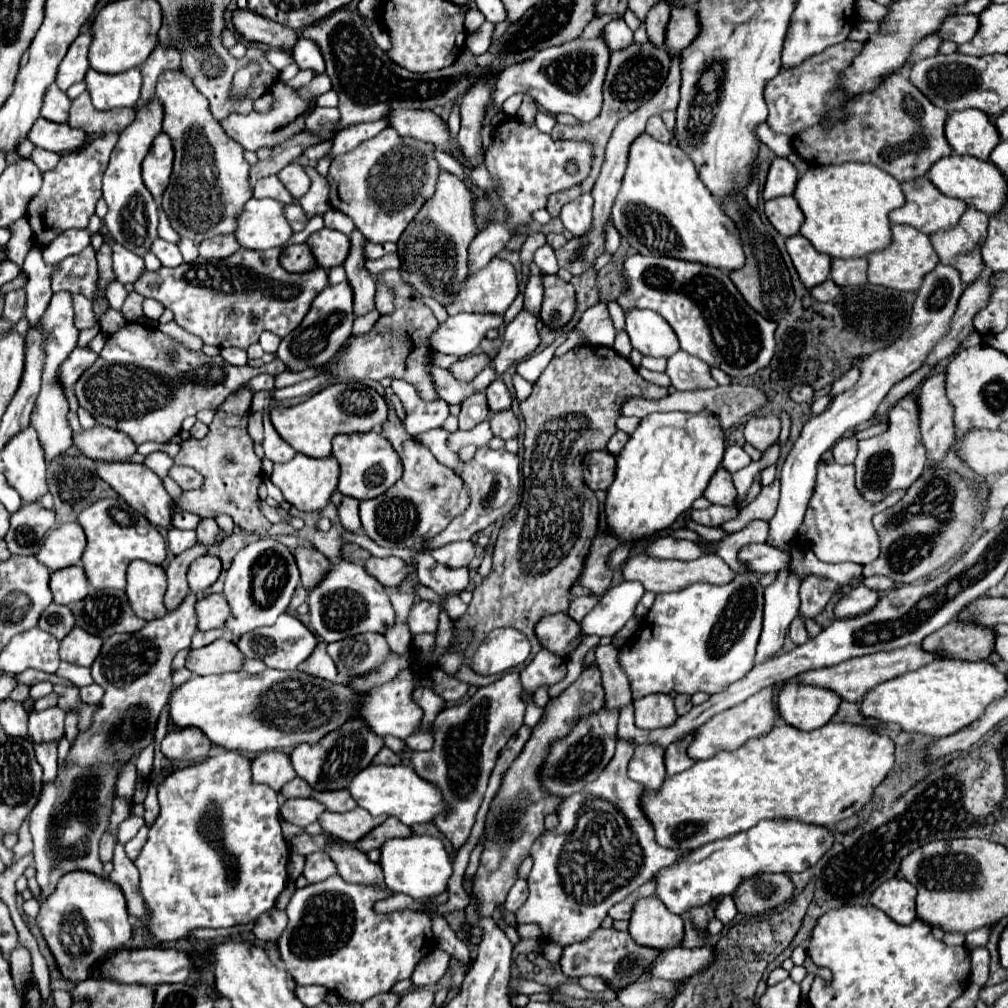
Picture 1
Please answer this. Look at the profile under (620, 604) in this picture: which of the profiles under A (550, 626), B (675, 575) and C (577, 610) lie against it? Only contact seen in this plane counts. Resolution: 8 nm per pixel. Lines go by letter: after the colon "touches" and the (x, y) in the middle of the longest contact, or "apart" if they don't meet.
A: touches (578, 634)
B: touches (637, 581)
C: touches (589, 611)

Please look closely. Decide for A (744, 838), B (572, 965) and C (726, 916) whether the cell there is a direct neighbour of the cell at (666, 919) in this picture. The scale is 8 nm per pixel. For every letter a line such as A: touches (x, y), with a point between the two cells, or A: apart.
A: touches (666, 906)
B: touches (640, 944)
C: apart

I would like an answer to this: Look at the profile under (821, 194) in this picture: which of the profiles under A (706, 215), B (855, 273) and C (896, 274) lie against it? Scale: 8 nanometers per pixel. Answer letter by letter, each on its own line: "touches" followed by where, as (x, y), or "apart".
A: apart
B: touches (849, 257)
C: touches (885, 247)

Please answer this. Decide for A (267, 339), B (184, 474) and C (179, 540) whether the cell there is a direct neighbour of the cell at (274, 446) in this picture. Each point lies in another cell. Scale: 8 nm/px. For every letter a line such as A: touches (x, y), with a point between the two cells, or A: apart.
A: apart
B: apart
C: apart

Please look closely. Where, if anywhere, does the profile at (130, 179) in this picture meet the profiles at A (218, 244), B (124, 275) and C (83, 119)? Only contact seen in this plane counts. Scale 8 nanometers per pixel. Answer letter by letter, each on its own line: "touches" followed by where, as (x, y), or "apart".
A: apart
B: touches (123, 245)
C: touches (130, 122)

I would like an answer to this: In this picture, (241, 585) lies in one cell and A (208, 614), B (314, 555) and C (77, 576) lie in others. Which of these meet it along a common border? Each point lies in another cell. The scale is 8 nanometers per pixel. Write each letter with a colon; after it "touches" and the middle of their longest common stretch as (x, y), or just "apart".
A: touches (229, 607)
B: touches (296, 565)
C: apart

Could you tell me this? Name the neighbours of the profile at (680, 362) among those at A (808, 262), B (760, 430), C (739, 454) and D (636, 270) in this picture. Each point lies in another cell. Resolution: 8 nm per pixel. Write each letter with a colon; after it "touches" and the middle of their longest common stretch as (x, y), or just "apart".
A: apart
B: apart
C: apart
D: touches (695, 356)

